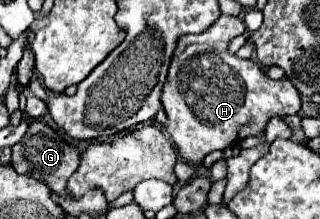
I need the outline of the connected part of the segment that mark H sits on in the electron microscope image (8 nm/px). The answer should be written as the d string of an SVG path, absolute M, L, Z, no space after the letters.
M221 16L213 26L209 26L203 34L185 34L179 38L177 48L171 58L167 82L163 84L161 102L167 112L167 134L175 142L175 148L179 156L191 164L201 164L201 160L213 152L223 150L229 144L243 140L247 136L259 134L265 130L265 124L271 116L283 116L283 114L297 114L301 100L297 88L287 80L271 80L261 68L249 68L247 60L239 60L237 56L231 56L227 52L229 40L243 34L245 24L241 18L235 16Z

